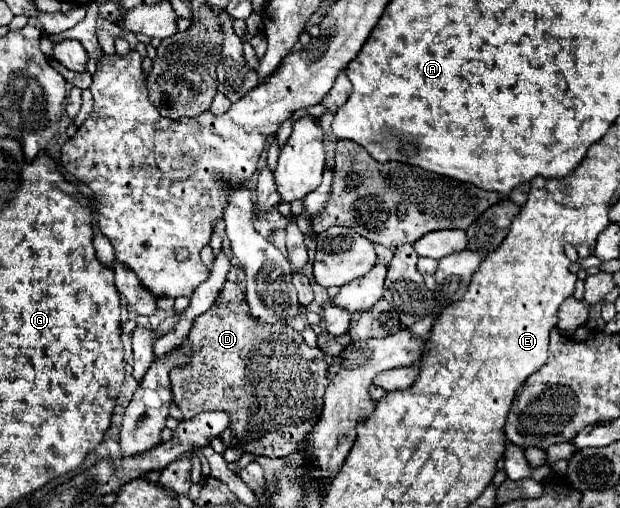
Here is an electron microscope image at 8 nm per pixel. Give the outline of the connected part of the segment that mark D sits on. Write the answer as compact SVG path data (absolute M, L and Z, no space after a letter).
M238 287L224 291L210 311L194 321L186 339L192 345L192 361L188 369L176 369L176 373L172 373L174 403L180 407L184 419L192 419L202 411L226 411L230 415L230 429L238 441L238 449L224 451L228 463L238 461L244 453L256 457L288 457L294 453L304 433L308 433L316 417L320 417L324 385L328 385L328 381L324 381L324 371L328 367L324 363L324 353L318 347L306 345L302 335L288 325L276 323L260 327L248 315L248 303L242 301Z

